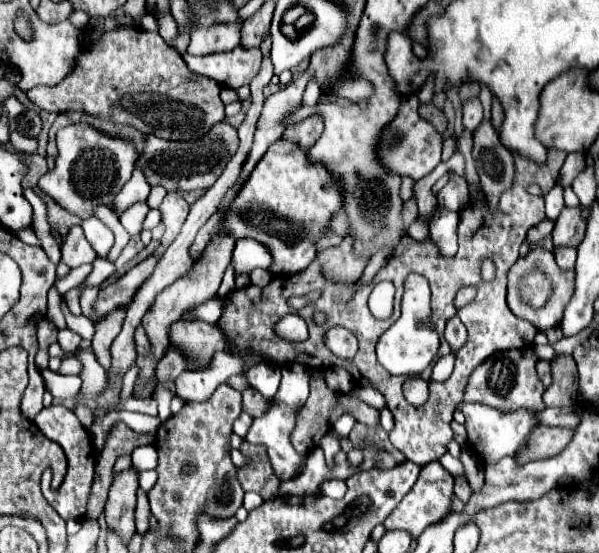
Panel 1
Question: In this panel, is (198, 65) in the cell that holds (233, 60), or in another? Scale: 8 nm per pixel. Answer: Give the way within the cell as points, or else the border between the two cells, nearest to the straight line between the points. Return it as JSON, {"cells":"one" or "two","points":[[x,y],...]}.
{"cells":"one","points":[[222,69]]}

